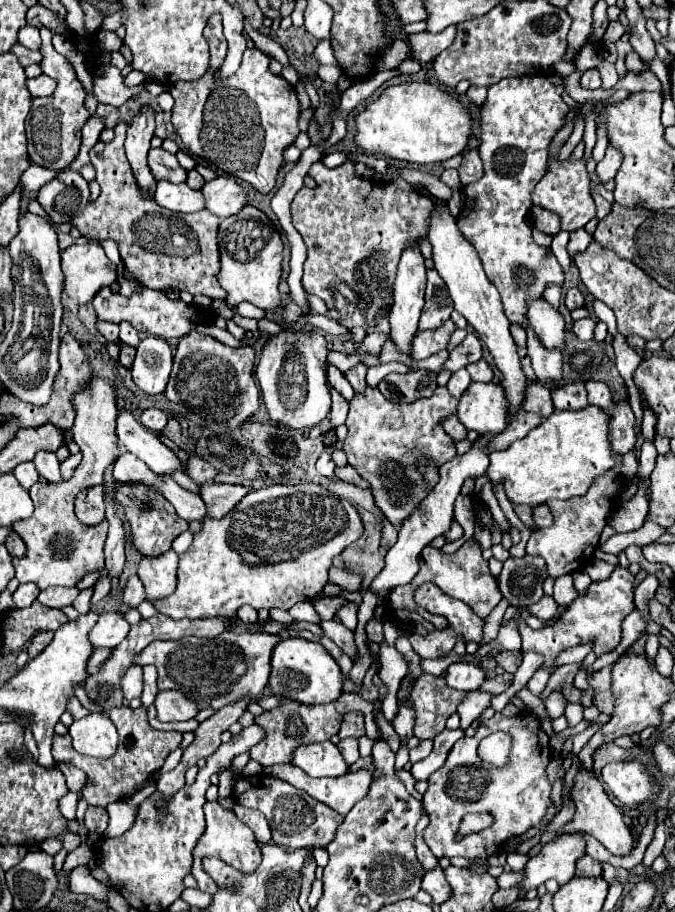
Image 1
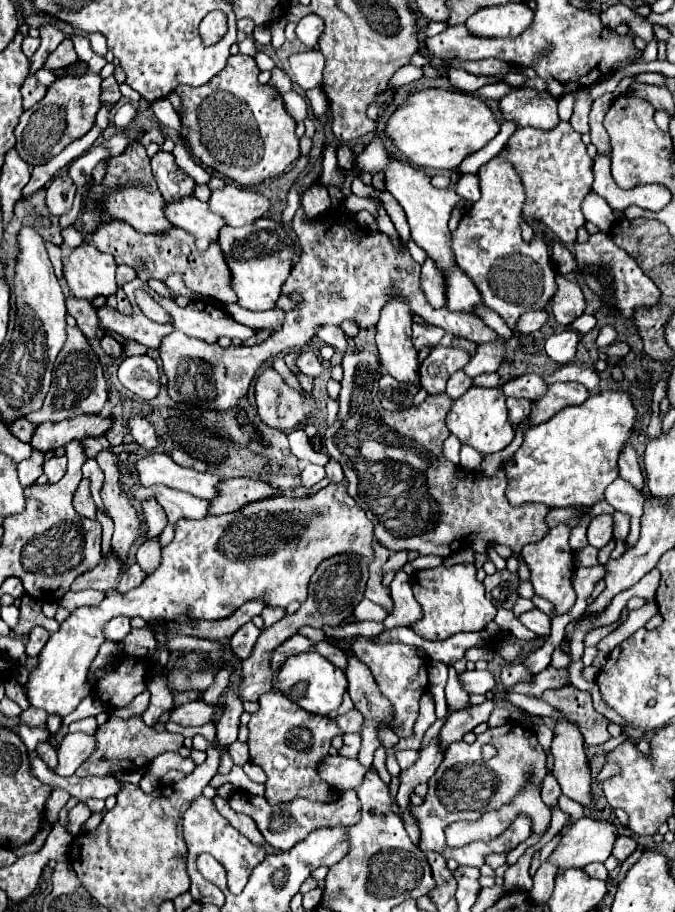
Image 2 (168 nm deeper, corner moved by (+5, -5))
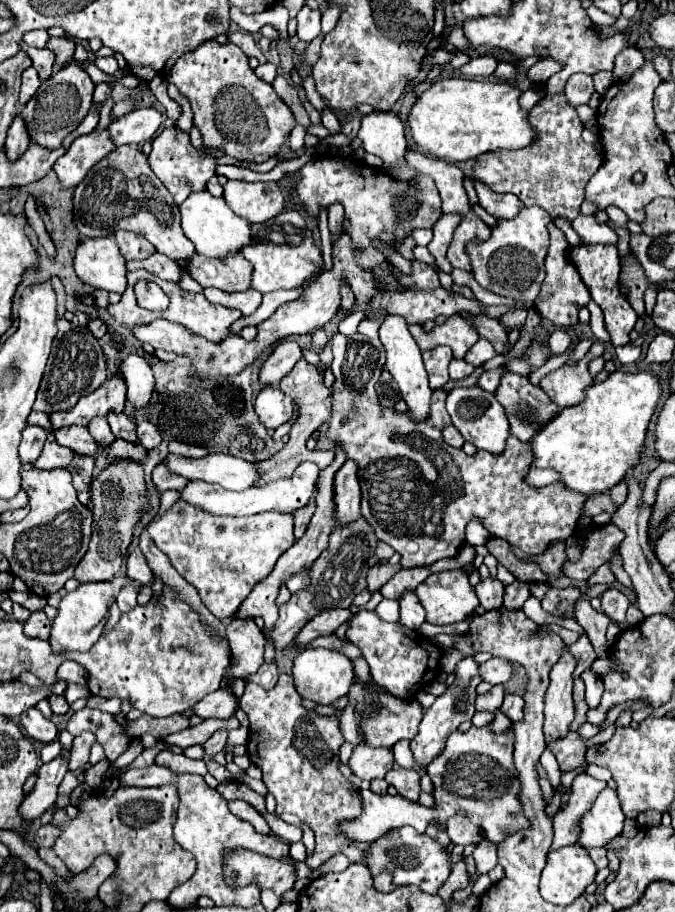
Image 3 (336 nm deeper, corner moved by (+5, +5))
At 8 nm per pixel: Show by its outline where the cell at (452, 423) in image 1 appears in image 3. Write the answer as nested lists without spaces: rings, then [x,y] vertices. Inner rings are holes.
[[[452,424],[442,430],[442,438],[446,444],[450,444],[454,448],[462,448],[462,444],[464,444],[464,438],[460,438],[460,432]]]

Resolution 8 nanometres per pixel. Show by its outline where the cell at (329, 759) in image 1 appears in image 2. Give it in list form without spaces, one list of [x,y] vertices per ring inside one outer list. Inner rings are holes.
[[[324,756],[318,764],[318,776],[336,790],[350,790],[362,784],[362,776],[368,768],[360,766],[358,760],[344,758],[344,756]]]

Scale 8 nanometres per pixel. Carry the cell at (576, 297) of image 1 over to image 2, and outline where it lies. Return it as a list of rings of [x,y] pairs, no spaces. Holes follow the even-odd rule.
[[[558,276],[556,282],[558,282],[558,292],[552,298],[552,314],[558,324],[568,326],[584,312],[584,306],[586,306],[584,296],[576,282],[566,280],[564,276]]]

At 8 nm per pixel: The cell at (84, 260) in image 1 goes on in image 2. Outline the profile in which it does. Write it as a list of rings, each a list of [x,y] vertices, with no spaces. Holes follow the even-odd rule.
[[[82,244],[82,246],[74,248],[64,258],[64,278],[66,278],[66,284],[68,284],[70,292],[76,298],[92,300],[96,296],[112,296],[112,294],[116,294],[118,286],[116,286],[114,274],[116,274],[116,262],[114,262],[112,254],[104,254],[92,244]]]

